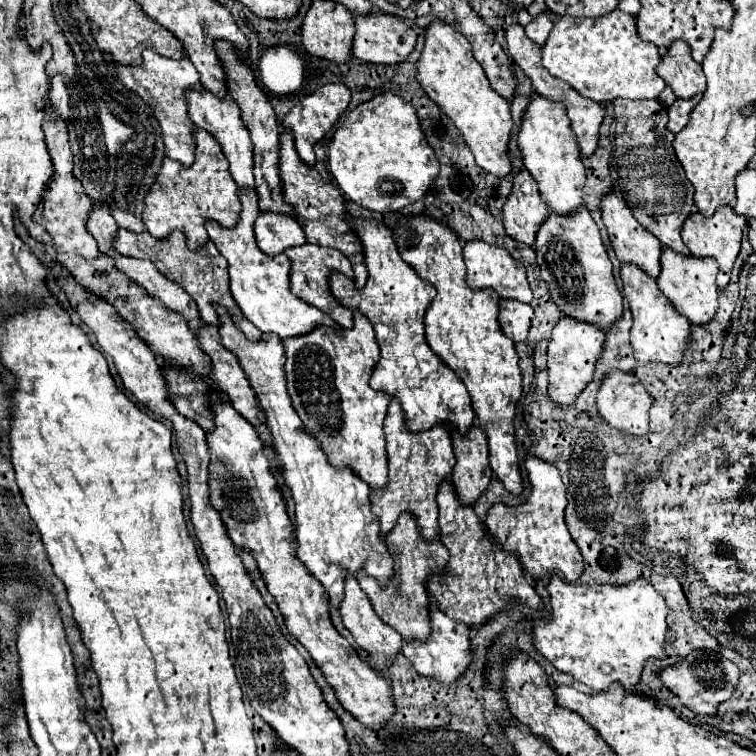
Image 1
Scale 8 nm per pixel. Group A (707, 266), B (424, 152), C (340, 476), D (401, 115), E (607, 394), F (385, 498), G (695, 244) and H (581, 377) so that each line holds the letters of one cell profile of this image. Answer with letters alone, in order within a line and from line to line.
A
B D
C
E
F
G
H

